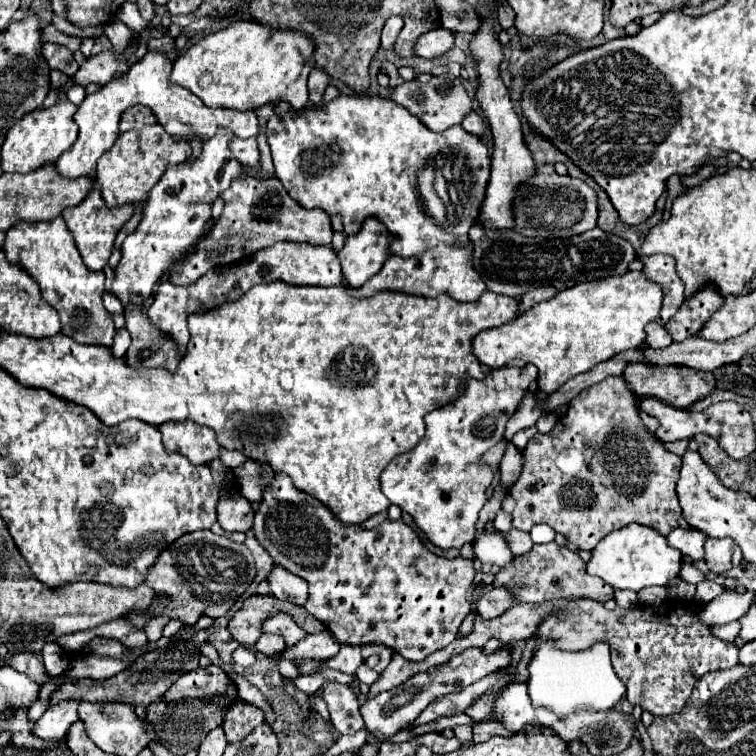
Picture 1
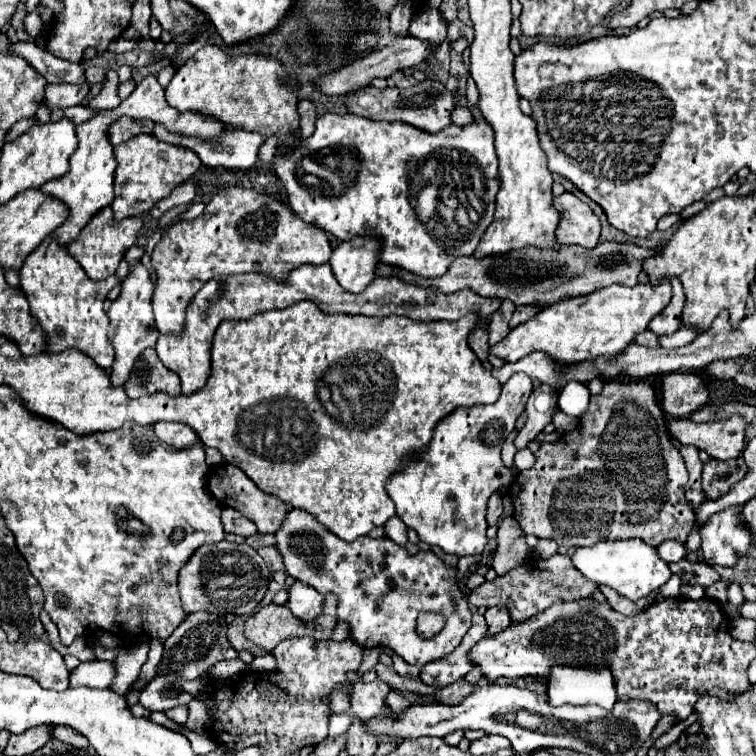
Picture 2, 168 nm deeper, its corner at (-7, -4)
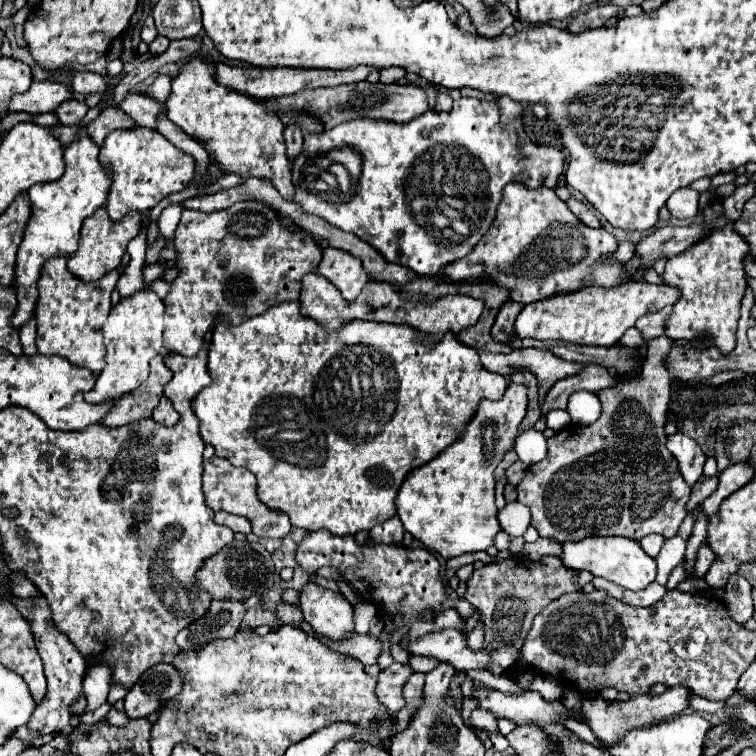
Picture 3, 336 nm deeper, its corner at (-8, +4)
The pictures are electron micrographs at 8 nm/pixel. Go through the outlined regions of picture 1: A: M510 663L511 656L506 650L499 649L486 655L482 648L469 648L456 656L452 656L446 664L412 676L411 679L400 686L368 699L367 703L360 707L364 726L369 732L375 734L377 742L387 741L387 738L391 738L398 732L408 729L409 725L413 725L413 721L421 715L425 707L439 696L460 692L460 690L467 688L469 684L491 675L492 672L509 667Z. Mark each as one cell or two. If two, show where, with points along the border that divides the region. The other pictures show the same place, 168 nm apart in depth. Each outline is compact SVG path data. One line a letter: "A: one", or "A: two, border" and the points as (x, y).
A: one

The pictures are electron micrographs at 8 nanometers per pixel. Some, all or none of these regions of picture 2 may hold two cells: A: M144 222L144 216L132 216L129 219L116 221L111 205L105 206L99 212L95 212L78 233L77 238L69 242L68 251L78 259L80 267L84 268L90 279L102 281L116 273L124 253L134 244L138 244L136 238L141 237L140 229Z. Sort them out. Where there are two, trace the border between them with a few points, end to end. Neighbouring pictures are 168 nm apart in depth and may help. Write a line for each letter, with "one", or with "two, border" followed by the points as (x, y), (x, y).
A: one

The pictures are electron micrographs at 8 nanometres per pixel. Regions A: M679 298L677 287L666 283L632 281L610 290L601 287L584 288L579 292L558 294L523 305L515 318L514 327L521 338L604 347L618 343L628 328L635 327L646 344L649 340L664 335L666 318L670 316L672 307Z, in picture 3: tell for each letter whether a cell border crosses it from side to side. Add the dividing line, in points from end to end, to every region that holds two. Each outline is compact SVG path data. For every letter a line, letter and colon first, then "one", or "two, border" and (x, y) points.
A: two, border (671, 307), (665, 306), (657, 311), (642, 315), (634, 323), (634, 326)

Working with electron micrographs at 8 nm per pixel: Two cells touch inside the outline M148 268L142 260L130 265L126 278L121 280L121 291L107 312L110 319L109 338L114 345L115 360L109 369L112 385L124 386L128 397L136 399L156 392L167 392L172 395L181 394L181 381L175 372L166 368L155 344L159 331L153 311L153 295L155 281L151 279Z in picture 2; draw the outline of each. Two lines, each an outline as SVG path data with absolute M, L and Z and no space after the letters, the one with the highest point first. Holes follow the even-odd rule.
M142 260L130 265L126 278L121 280L121 291L107 312L110 319L109 338L114 345L115 360L109 369L112 385L122 386L128 380L134 361L142 354L145 348L155 347L158 341L159 331L153 311L153 295L155 281L151 279L148 268L142 264Z
M155 347L145 348L134 361L128 380L123 385L128 397L136 399L156 392L181 394L181 381L175 372L166 368Z

